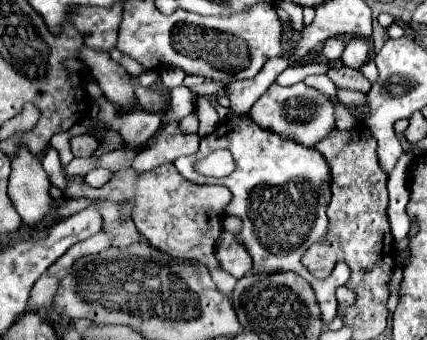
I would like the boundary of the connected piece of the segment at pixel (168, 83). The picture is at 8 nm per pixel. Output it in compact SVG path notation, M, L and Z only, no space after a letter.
M166 66L162 72L160 72L160 80L162 80L162 84L166 86L166 88L176 88L176 86L180 86L182 84L182 80L184 80L184 72L180 70L180 68L172 68L172 66Z

